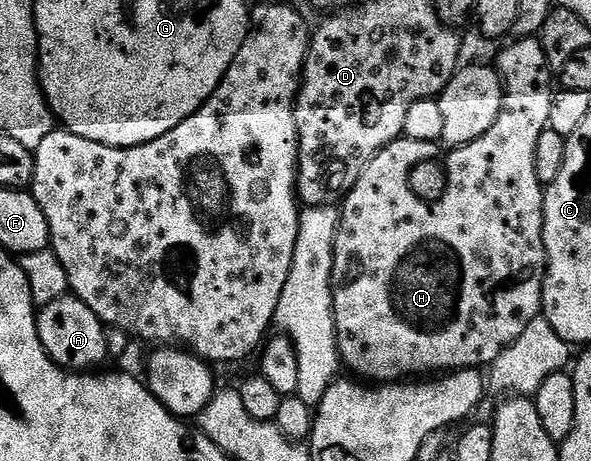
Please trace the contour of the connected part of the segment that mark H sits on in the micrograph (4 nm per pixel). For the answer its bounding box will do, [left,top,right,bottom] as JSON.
[332,39,555,382]

